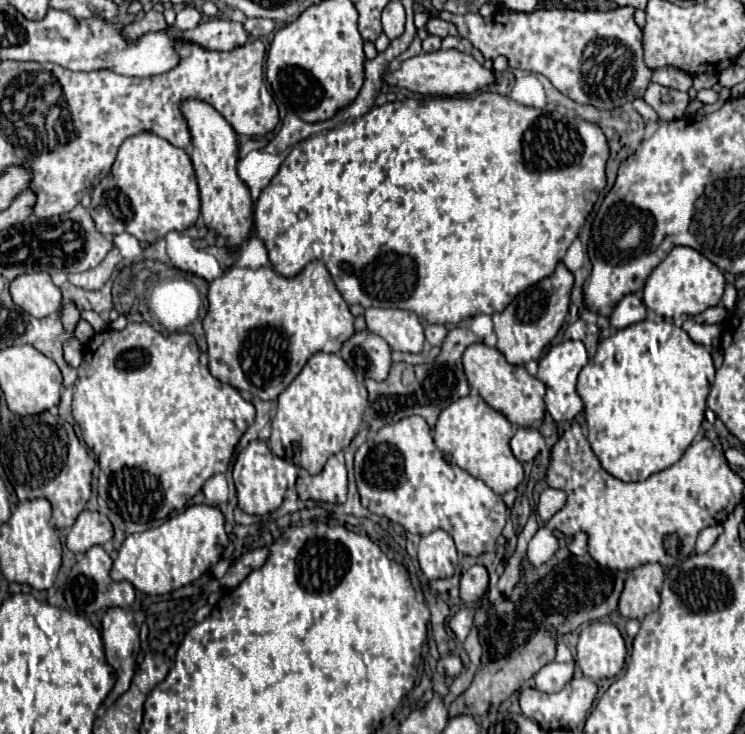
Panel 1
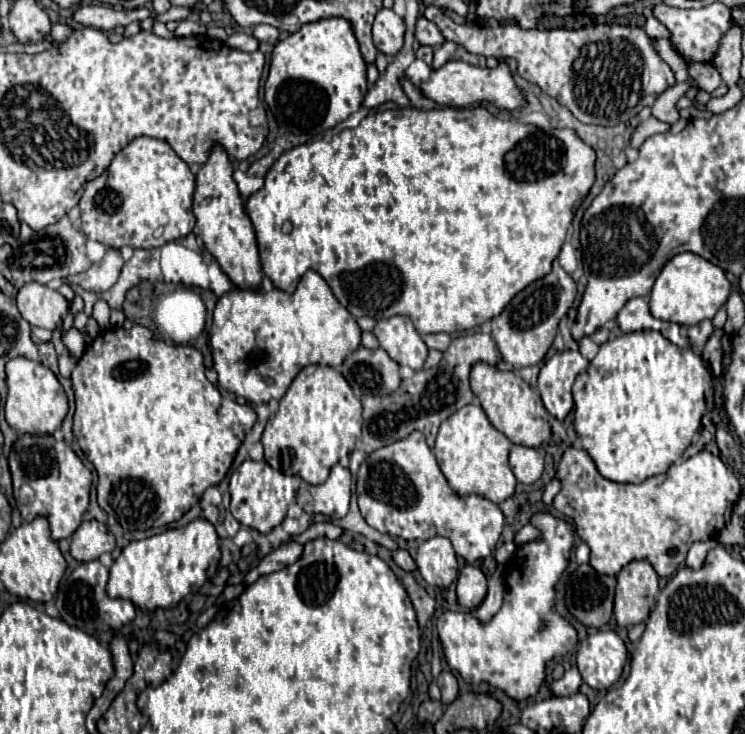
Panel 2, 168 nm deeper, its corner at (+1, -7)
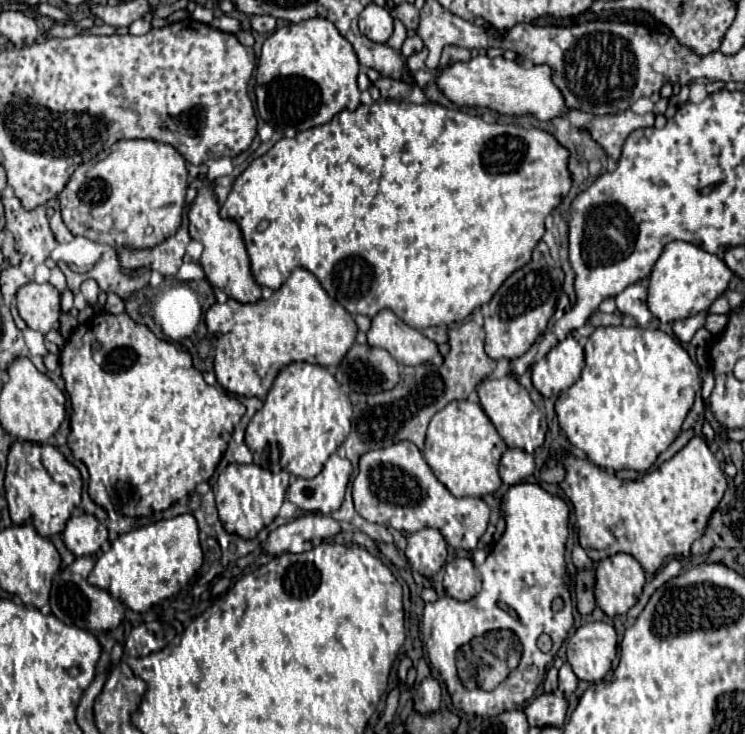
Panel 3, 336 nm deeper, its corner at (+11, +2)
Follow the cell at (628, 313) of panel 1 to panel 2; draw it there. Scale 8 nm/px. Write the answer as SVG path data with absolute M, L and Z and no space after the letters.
M631 298L617 314L617 324L623 332L635 330L661 330L661 320L653 318L643 298Z

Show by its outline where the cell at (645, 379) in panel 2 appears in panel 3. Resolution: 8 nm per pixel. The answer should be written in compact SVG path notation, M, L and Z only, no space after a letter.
M619 325L619 327L597 327L591 333L589 341L585 343L585 367L581 371L581 377L569 389L565 389L559 395L559 399L555 403L555 413L557 413L561 429L565 431L567 439L571 441L571 445L577 447L577 449L581 449L591 463L595 463L597 467L603 467L603 469L613 469L613 471L631 469L631 471L645 473L657 461L659 453L663 453L677 439L677 435L681 433L681 423L683 423L685 415L689 413L689 409L691 409L693 399L695 399L697 393L695 382L700 381L700 377L697 375L697 365L689 359L687 351L681 347L681 343L677 339L669 337L661 329L641 329L641 327L623 327L623 325Z

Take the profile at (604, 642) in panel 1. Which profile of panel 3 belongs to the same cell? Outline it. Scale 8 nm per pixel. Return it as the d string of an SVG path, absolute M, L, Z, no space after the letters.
M591 621L579 627L567 643L567 663L573 667L575 675L583 681L601 681L609 669L613 659L617 657L617 635L611 623Z

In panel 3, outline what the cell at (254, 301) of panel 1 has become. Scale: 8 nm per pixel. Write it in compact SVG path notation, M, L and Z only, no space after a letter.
M295 269L271 299L257 303L237 303L229 299L225 305L215 303L205 313L209 333L217 337L215 375L223 389L263 399L273 385L277 373L293 361L315 363L321 367L337 367L357 337L353 317L333 301L317 277L307 269Z

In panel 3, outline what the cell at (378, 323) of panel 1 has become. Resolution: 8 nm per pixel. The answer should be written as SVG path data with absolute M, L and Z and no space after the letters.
M385 309L381 311L379 315L375 315L371 319L371 329L367 331L367 337L369 337L369 345L371 347L383 347L391 353L391 357L397 361L397 363L403 363L403 365L423 365L423 363L441 363L441 353L439 353L439 347L435 341L427 339L421 331L409 327L407 323L403 323L393 311Z

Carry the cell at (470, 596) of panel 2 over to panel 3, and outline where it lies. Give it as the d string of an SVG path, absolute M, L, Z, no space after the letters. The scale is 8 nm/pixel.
M459 557L447 563L443 575L443 587L449 597L457 601L469 601L481 590L482 581L477 579L477 569L471 559Z

